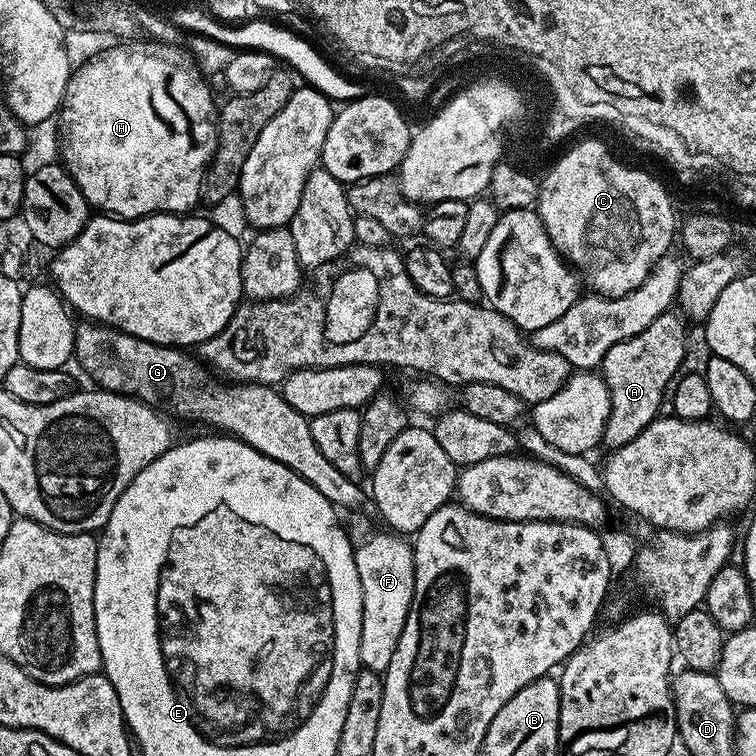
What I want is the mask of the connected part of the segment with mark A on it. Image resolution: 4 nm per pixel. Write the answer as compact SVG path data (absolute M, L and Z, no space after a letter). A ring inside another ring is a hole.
M669 310L654 318L642 334L634 334L634 338L626 338L606 350L606 358L598 368L610 394L609 420L602 439L605 445L609 444L609 449L626 446L626 442L638 438L638 434L642 434L642 430L661 415L660 403L666 400L664 387L668 383L669 387L677 379L686 354L689 329L684 328L684 324L683 315Z

